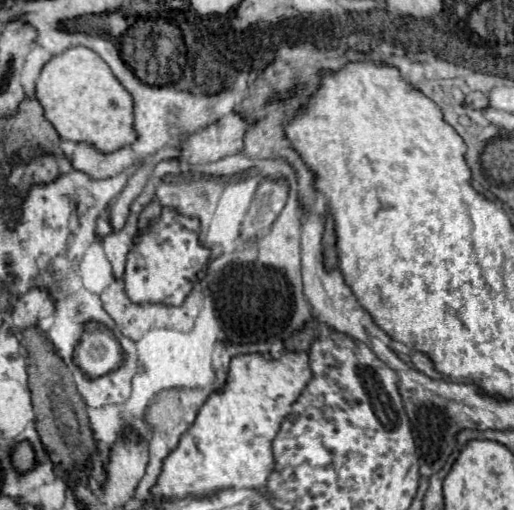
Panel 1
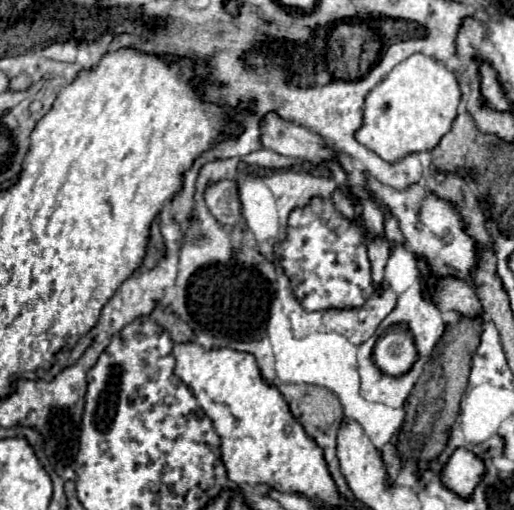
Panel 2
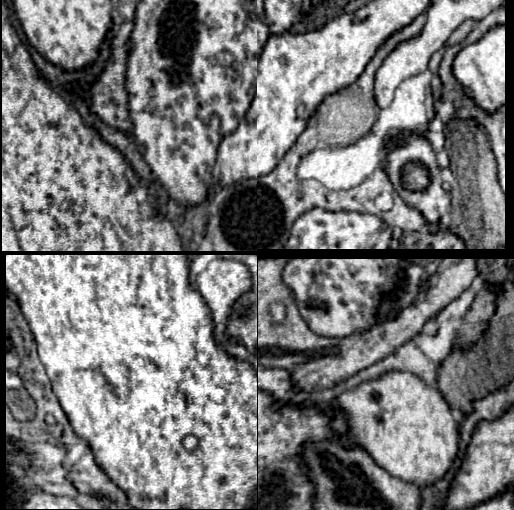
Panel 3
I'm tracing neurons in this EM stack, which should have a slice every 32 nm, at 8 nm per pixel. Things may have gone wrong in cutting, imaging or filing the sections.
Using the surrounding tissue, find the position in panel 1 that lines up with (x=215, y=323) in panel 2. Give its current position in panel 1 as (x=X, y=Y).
(x=264, y=326)

